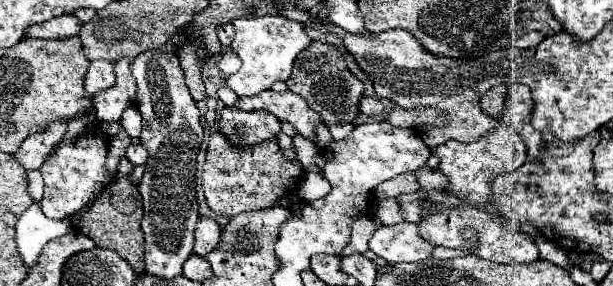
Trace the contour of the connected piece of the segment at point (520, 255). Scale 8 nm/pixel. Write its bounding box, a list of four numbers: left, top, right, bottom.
[417,122,539,264]

